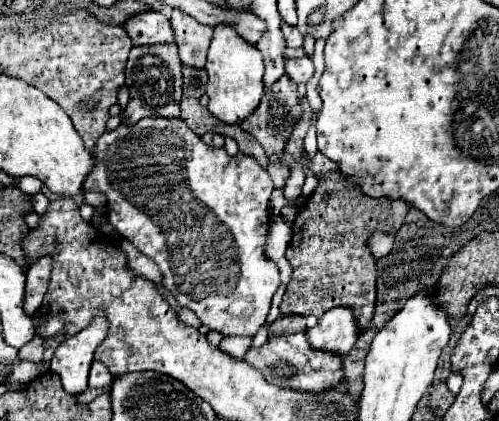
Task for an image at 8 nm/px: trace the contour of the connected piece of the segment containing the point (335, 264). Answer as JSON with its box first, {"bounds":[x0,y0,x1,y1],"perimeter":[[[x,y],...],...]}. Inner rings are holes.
{"bounds":[280,153,408,329],"perimeter":[[[316,153],[308,161],[310,171],[318,177],[318,187],[314,193],[306,199],[304,205],[300,205],[296,219],[292,223],[292,241],[286,249],[286,259],[292,265],[292,281],[286,287],[284,299],[280,303],[282,315],[314,315],[322,317],[328,309],[338,305],[348,305],[356,311],[358,325],[362,329],[368,327],[372,315],[374,315],[374,303],[376,303],[376,279],[378,279],[378,267],[376,259],[372,257],[372,251],[368,247],[368,239],[372,233],[386,233],[396,235],[398,227],[404,223],[408,213],[408,203],[404,199],[374,199],[366,195],[358,183],[352,179],[346,181],[344,173],[338,169],[338,163],[328,161],[322,153]]]}

